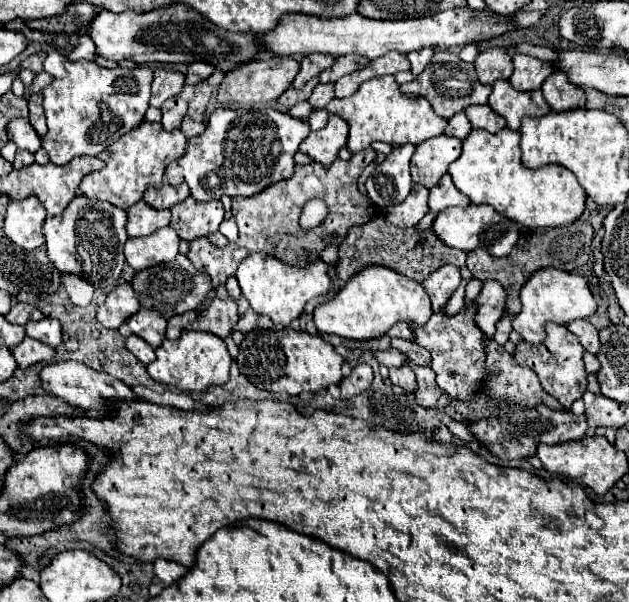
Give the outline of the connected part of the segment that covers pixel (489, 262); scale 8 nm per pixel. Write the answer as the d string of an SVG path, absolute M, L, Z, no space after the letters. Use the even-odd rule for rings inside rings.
M576 220L574 224L566 224L566 228L534 228L534 230L522 230L518 244L514 246L514 250L504 256L504 258L494 258L490 254L486 254L484 250L474 250L468 254L466 260L466 268L472 272L474 278L478 276L488 276L490 280L498 280L506 294L506 310L504 314L514 316L520 308L520 300L518 300L518 292L522 288L522 284L528 280L528 276L540 268L552 266L552 268L560 268L566 272L574 272L578 268L582 268L588 258L590 258L590 244L594 238L594 230L590 226L590 222L584 220Z

